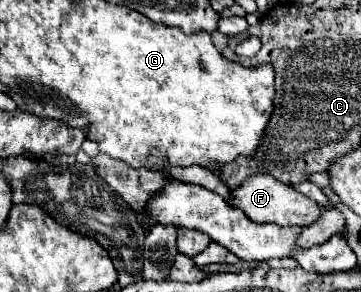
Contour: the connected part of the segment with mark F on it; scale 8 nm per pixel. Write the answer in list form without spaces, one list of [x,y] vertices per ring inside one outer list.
[[[265,175],[247,177],[239,187],[231,191],[231,197],[227,199],[227,203],[235,209],[241,209],[253,223],[277,223],[287,227],[293,227],[293,225],[303,227],[303,225],[311,225],[321,215],[321,209],[315,201],[297,193],[293,187]]]

